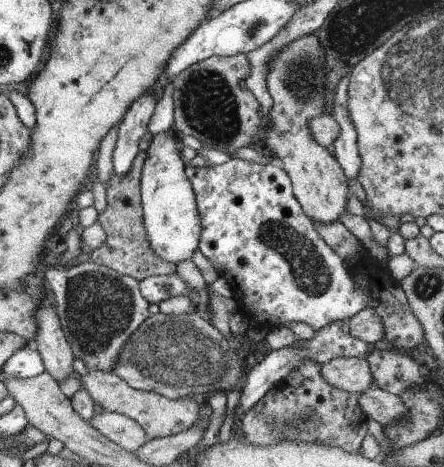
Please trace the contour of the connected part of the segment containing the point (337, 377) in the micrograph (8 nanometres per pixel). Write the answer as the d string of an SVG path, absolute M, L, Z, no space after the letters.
M338 358L321 364L322 377L335 388L348 393L364 393L373 384L369 363L362 358Z

